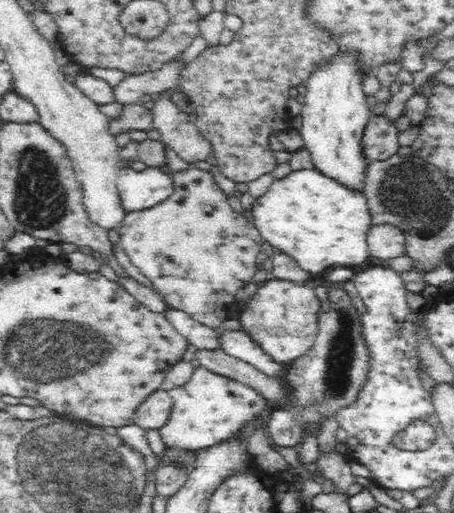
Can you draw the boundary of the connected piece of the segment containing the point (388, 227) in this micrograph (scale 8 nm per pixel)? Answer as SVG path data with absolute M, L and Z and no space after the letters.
M390 223L374 225L367 236L369 253L381 261L405 255L404 231Z

